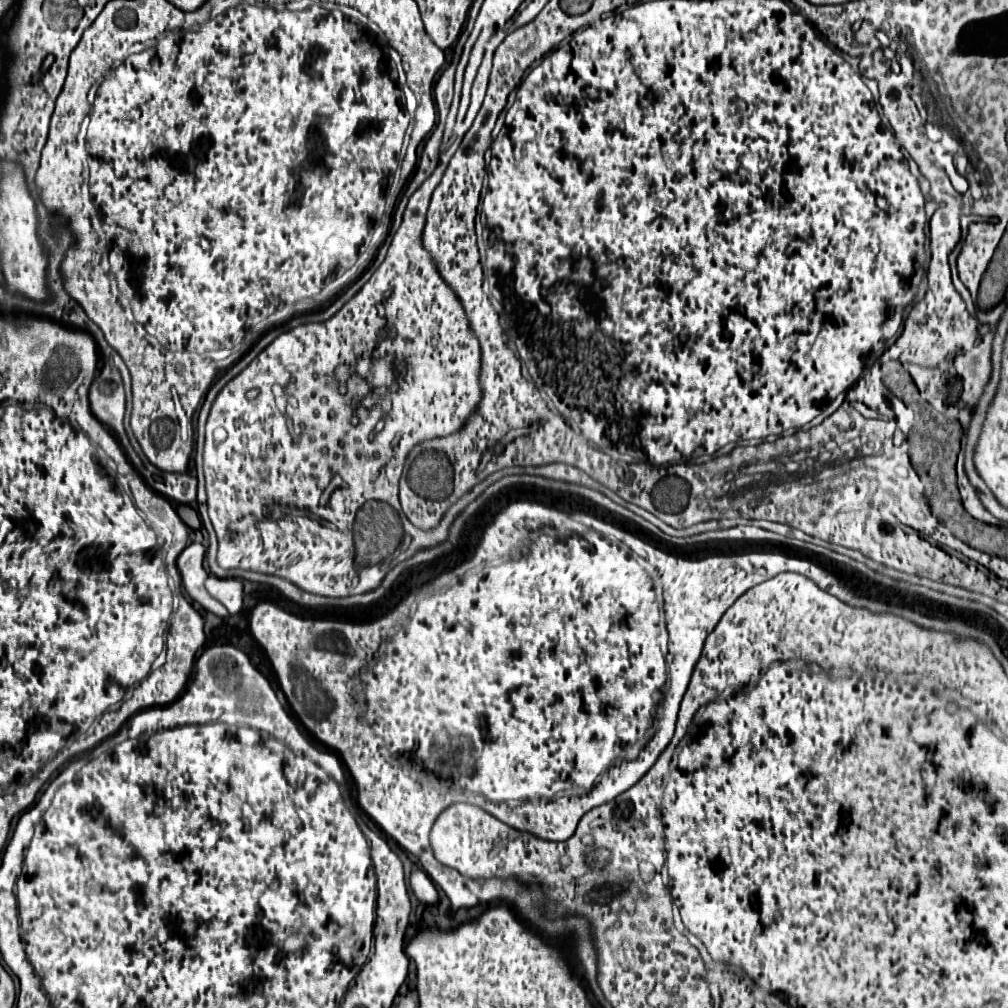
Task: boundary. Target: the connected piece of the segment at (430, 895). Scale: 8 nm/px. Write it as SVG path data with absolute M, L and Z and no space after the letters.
M414 869L414 871L410 873L410 887L412 887L414 895L416 895L422 903L436 903L436 901L438 901L436 887L434 887L432 879L430 879L422 869Z

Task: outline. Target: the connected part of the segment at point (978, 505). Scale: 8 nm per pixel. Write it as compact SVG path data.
M966 438L962 439L961 451L958 454L956 463L957 484L961 497L962 505L964 509L976 520L983 521L990 525L998 525L998 527L1004 527L998 519L994 519L988 511L984 511L982 503L978 497L978 492L968 481L967 475L964 471L964 457Z

